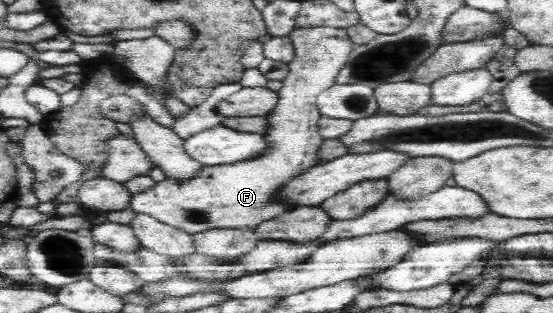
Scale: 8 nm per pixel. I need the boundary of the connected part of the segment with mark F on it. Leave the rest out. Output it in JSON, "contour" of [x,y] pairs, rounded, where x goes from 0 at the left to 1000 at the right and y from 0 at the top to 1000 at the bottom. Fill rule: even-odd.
{"contour":[[[573,83],[561,89],[544,89],[526,99],[521,115],[526,121],[526,137],[530,141],[532,157],[532,185],[521,201],[523,230],[515,252],[510,256],[510,281],[505,288],[505,335],[501,335],[501,348],[494,355],[486,367],[486,390],[490,390],[490,419],[485,419],[486,447],[490,454],[497,454],[497,473],[494,473],[485,492],[479,495],[476,508],[461,508],[461,514],[443,514],[443,521],[421,521],[421,527],[396,527],[396,534],[378,534],[373,530],[367,540],[367,553],[356,565],[356,572],[349,572],[349,578],[307,578],[306,569],[300,572],[298,581],[284,588],[280,604],[273,610],[264,610],[259,617],[250,617],[239,623],[239,639],[235,642],[235,658],[244,668],[251,684],[266,684],[288,706],[293,716],[302,716],[320,732],[327,732],[336,744],[345,751],[356,751],[356,744],[371,744],[378,738],[385,738],[385,732],[447,732],[456,744],[461,744],[465,732],[470,728],[472,716],[477,716],[481,706],[494,706],[505,700],[505,693],[542,665],[544,658],[562,658],[562,655],[542,655],[542,649],[535,649],[535,642],[524,642],[524,636],[517,636],[514,629],[514,604],[519,588],[524,588],[526,578],[537,578],[541,565],[548,565],[548,559],[555,559],[566,540],[573,540],[577,527],[584,527],[588,511],[580,511],[580,470],[584,470],[584,457],[588,457],[588,444],[577,428],[573,393],[577,380],[582,374],[580,355],[577,351],[577,339],[573,339],[573,316],[577,316],[579,300],[588,294],[590,284],[602,278],[609,265],[609,243],[617,220],[622,217],[622,208],[631,195],[631,179],[638,163],[638,153],[644,147],[644,137],[629,115],[629,99],[626,89],[617,89],[609,83]]]}

